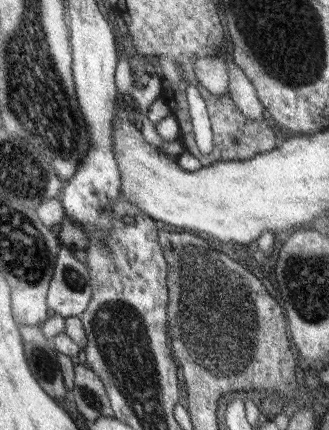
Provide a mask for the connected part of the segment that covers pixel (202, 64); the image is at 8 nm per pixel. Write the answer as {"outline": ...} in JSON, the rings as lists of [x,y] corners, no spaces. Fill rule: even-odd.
{"outline":[[[220,56],[200,57],[194,63],[194,72],[200,84],[213,95],[227,96],[229,94],[228,68]]]}

